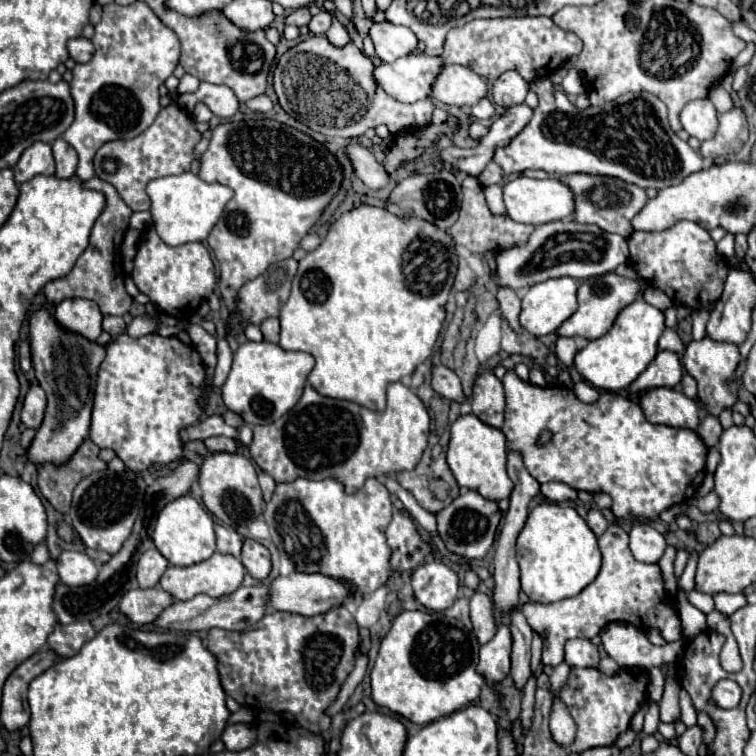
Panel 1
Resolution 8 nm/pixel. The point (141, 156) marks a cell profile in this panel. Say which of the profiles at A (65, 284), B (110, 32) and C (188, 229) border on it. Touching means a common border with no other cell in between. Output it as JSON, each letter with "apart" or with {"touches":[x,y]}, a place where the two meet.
{"A":{"touches":[117,191]},"B":{"touches":[123,138]},"C":{"touches":[158,178]}}

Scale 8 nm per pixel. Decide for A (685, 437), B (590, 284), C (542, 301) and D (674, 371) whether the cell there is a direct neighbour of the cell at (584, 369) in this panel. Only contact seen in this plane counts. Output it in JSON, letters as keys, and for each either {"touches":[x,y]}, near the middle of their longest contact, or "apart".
{"A":{"touches":[611,391]},"B":{"touches":[615,318]},"C":"apart","D":{"touches":[643,371]}}

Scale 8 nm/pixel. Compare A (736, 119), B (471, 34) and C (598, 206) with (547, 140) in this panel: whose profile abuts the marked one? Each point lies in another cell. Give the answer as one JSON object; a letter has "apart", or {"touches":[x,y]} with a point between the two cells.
{"A":{"touches":[703,156]},"B":{"touches":[538,78]},"C":{"touches":[605,176]}}

